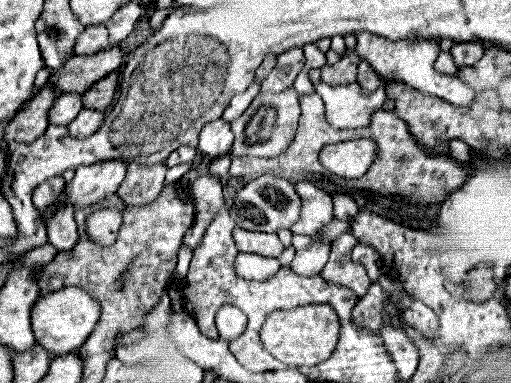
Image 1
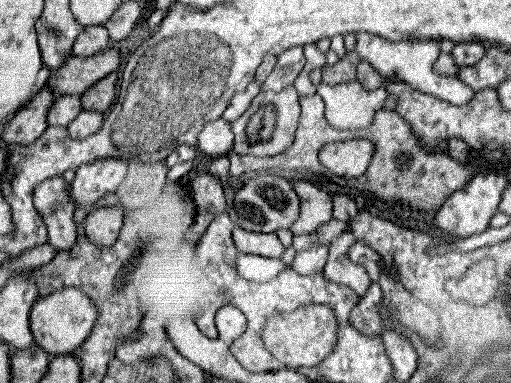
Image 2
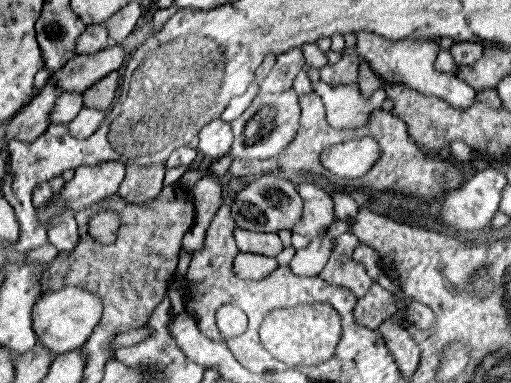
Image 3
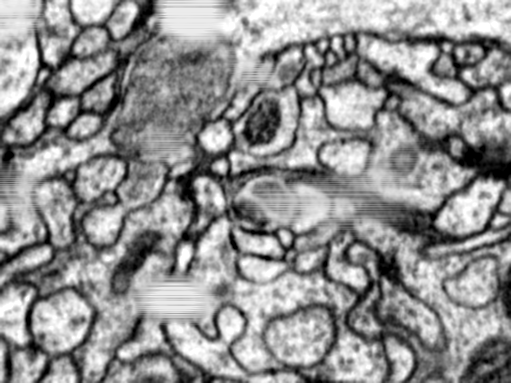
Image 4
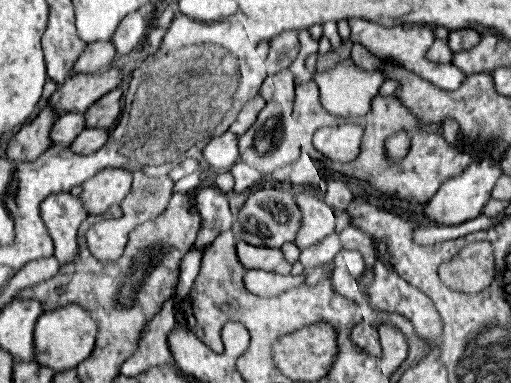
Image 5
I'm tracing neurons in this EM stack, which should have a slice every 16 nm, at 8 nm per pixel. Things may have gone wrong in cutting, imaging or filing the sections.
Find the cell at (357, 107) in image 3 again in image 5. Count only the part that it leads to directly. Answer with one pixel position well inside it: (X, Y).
(347, 90)

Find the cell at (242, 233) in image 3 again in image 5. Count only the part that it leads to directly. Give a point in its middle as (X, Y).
(252, 258)

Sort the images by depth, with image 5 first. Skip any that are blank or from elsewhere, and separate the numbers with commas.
5, 4, 2, 1, 3

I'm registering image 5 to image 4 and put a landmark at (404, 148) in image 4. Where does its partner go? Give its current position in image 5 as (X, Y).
(398, 133)

